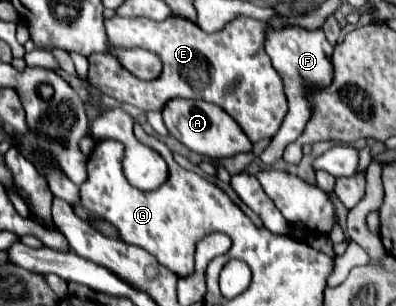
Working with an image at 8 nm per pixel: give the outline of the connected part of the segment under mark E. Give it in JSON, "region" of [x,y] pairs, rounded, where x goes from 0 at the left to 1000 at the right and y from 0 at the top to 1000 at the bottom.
{"region":[[[288,52],[263,72],[283,157],[369,157],[409,196],[409,242],[394,261],[348,261],[278,170],[227,176],[222,268],[258,307],[323,333],[364,366],[404,359],[429,320],[490,320],[561,346],[621,431],[636,464],[687,451],[727,359],[717,268],[667,170],[672,85],[641,59],[596,59],[551,105],[515,105],[490,72],[424,52],[409,72],[384,59]]]}

